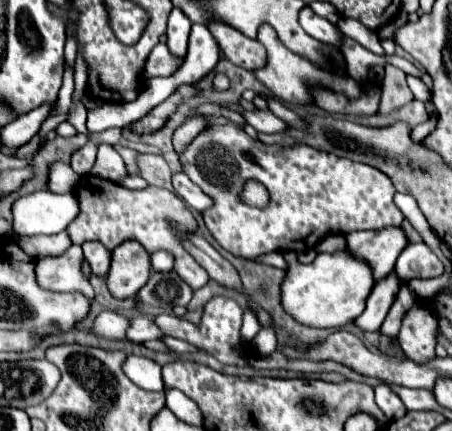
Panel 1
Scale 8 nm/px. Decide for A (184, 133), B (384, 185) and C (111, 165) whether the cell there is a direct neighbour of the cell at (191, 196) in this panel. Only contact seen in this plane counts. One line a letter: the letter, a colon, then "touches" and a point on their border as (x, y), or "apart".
A: apart
B: touches (201, 190)
C: apart

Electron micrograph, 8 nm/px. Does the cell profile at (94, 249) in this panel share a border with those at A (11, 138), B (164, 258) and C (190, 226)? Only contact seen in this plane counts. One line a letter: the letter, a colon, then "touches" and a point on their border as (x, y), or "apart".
A: apart
B: apart
C: touches (100, 243)

